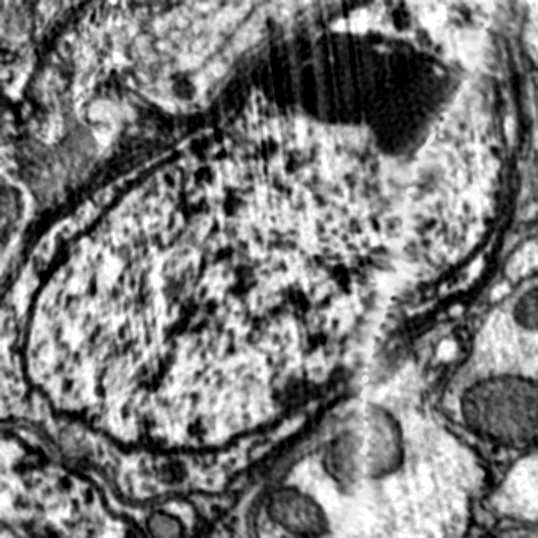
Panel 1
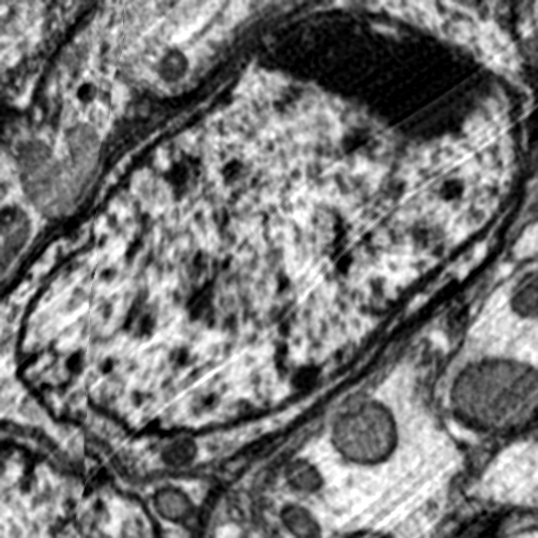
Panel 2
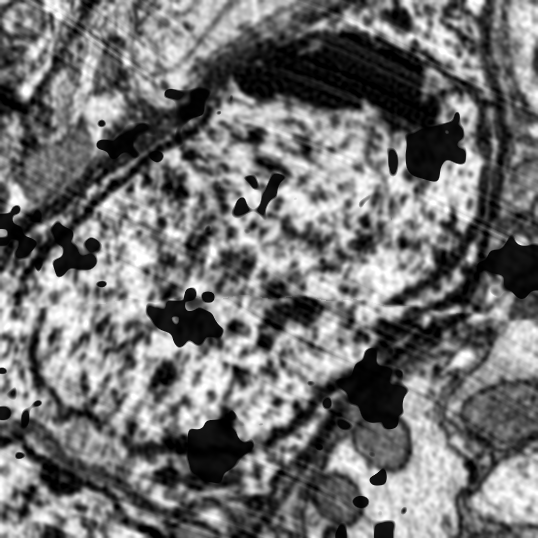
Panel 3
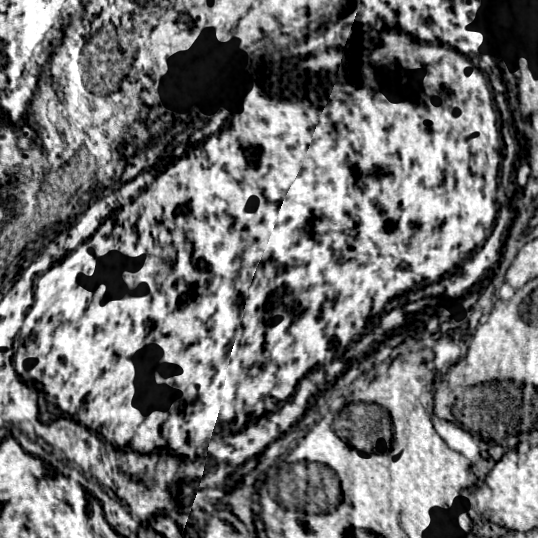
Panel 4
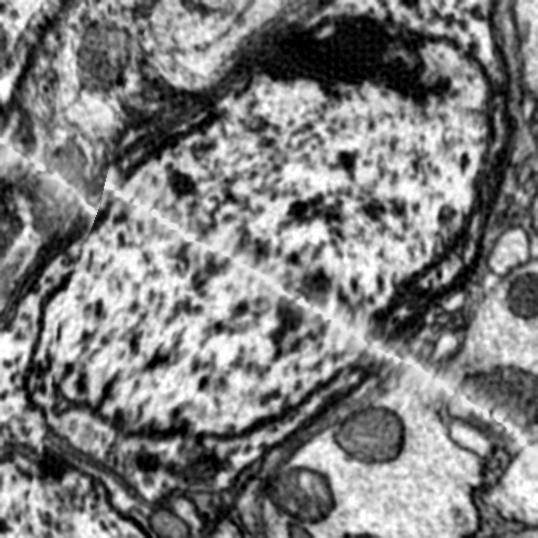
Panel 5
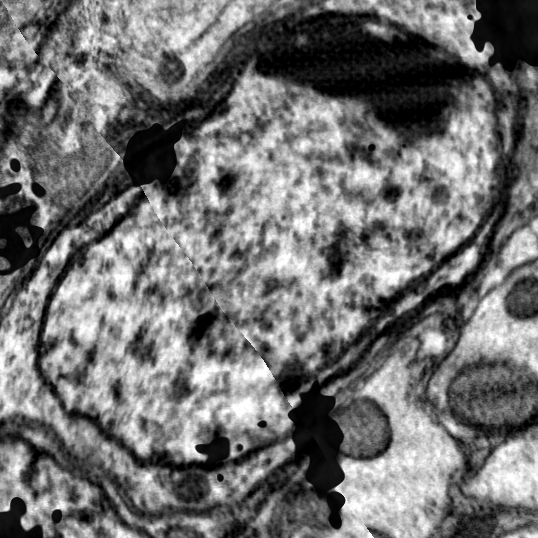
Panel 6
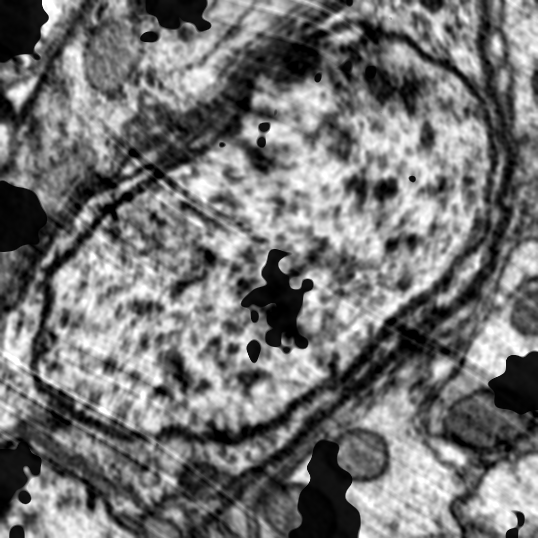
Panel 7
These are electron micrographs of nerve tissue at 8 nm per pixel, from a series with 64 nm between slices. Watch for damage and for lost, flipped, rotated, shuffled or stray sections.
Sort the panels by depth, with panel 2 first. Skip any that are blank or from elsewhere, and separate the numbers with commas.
2, 6, 1, 3, 5, 4, 7

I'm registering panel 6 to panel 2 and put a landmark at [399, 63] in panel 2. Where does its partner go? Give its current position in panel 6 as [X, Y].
[388, 62]

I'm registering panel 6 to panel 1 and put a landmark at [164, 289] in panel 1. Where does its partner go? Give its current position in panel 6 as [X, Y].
[180, 296]

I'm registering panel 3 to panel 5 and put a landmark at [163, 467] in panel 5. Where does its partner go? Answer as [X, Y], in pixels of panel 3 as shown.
[183, 480]

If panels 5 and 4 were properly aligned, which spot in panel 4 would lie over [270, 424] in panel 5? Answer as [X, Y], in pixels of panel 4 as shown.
[263, 420]

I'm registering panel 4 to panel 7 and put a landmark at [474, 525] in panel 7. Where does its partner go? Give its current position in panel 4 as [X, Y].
[483, 518]

